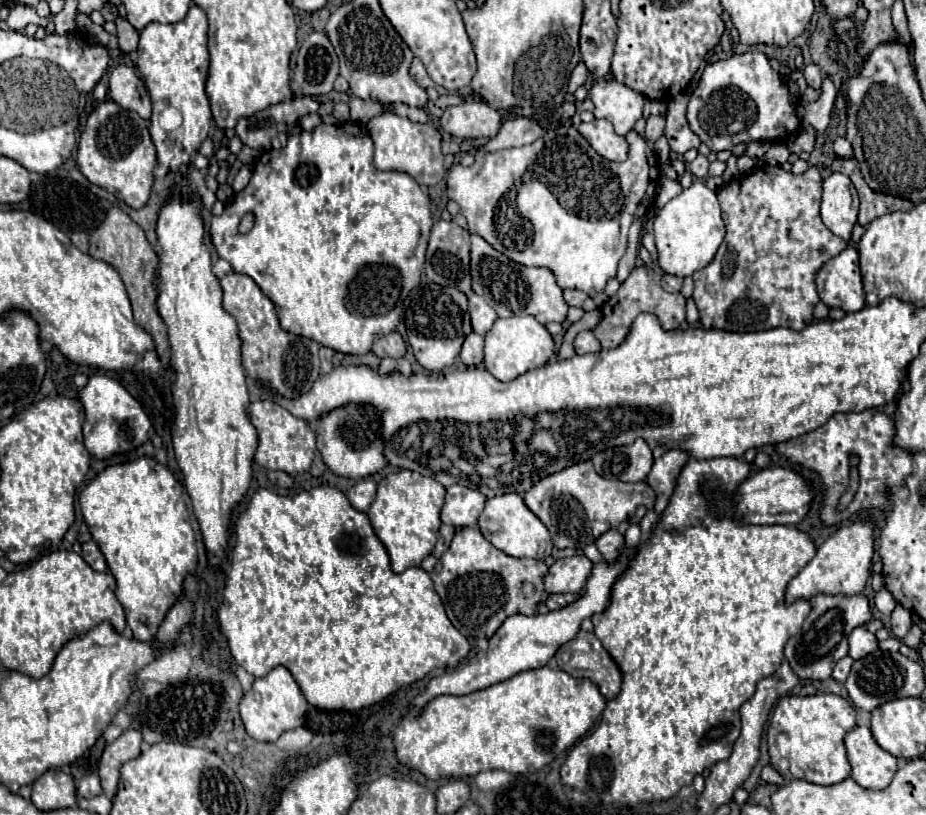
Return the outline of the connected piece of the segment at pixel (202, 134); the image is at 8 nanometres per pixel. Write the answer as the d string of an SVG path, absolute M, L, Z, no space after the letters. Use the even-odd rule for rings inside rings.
M193 4L187 16L177 24L151 22L149 26L145 26L145 30L141 30L137 52L139 58L136 69L145 78L153 104L151 138L157 148L157 160L169 170L179 170L181 166L189 166L211 128L211 108L209 108L209 98L205 94L205 78L209 70L205 12ZM167 106L175 106L183 114L183 124L173 132L165 132L159 126L159 114Z

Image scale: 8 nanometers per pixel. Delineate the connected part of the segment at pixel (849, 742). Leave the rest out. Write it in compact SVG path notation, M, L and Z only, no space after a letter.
M857 726L845 738L847 756L853 766L851 778L871 790L883 790L897 772L897 758L885 752L873 738L867 726Z

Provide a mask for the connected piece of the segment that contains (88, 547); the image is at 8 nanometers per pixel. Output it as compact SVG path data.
M89 540L89 542L83 544L83 552L81 552L81 556L85 558L85 562L87 562L93 570L97 570L97 572L105 572L105 570L107 570L105 556L101 554L99 546L97 546L93 540Z

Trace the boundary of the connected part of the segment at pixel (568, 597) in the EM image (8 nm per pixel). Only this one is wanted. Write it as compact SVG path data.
M551 594L549 600L547 600L547 608L549 610L559 610L559 608L565 608L567 604L575 602L579 598L579 594Z

